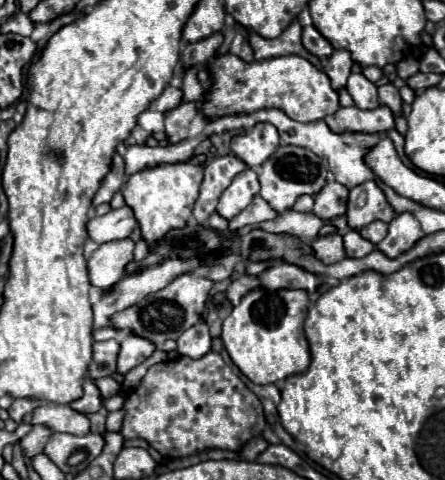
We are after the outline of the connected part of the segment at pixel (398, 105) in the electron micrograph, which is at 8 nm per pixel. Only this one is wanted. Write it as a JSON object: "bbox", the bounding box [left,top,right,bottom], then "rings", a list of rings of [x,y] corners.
{"bbox":[378,84,402,118],"rings":[[[392,84],[380,86],[380,88],[378,88],[378,96],[380,96],[380,102],[382,102],[384,106],[388,106],[396,118],[402,116],[402,98],[400,98],[398,90],[396,90]]]}

